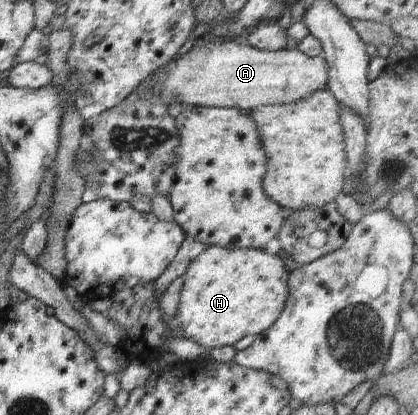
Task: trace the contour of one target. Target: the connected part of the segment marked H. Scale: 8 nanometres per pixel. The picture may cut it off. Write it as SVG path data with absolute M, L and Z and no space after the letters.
M210 246L190 262L183 276L184 285L174 319L181 325L186 338L208 350L233 346L246 335L265 332L280 317L289 296L289 272L284 262L278 255L269 255L258 248L232 250L230 247Z

